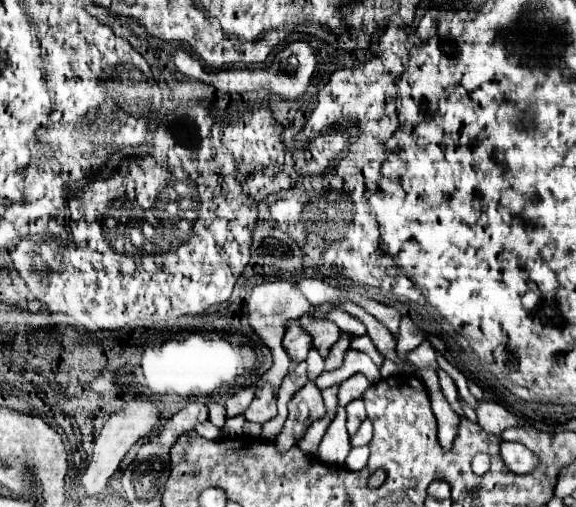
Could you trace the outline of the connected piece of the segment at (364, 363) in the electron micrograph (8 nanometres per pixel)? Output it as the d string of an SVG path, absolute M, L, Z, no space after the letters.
M348 349L348 353L344 355L344 365L334 371L334 385L342 383L344 379L352 377L354 373L366 375L366 379L370 383L378 383L382 379L378 367L372 363L372 359L366 353L356 351L356 349Z

